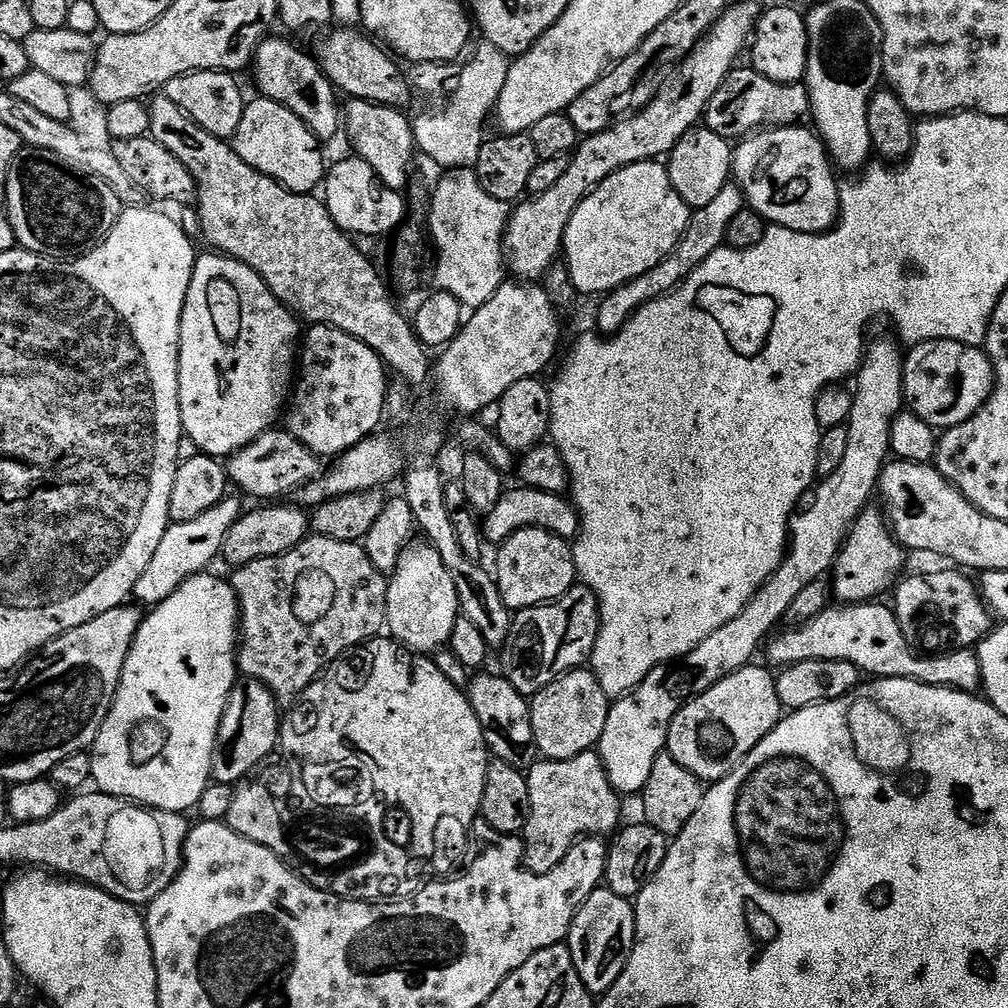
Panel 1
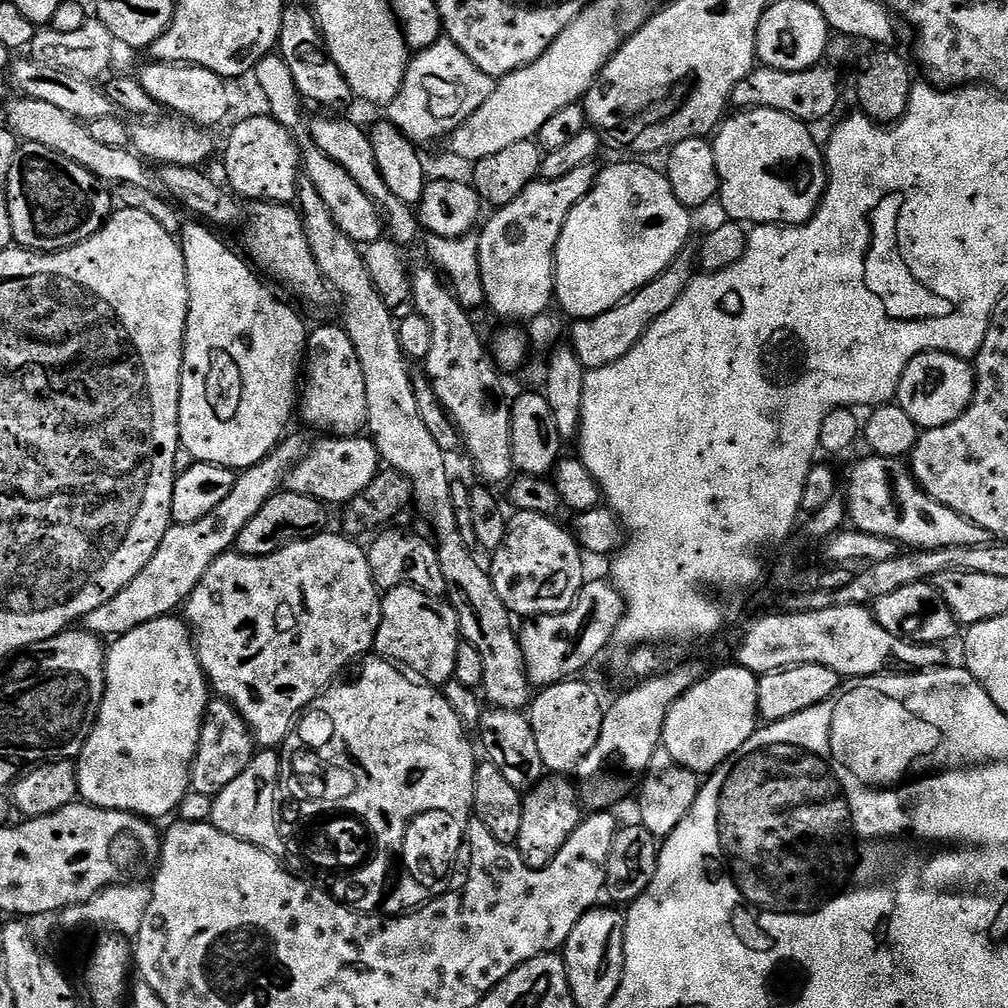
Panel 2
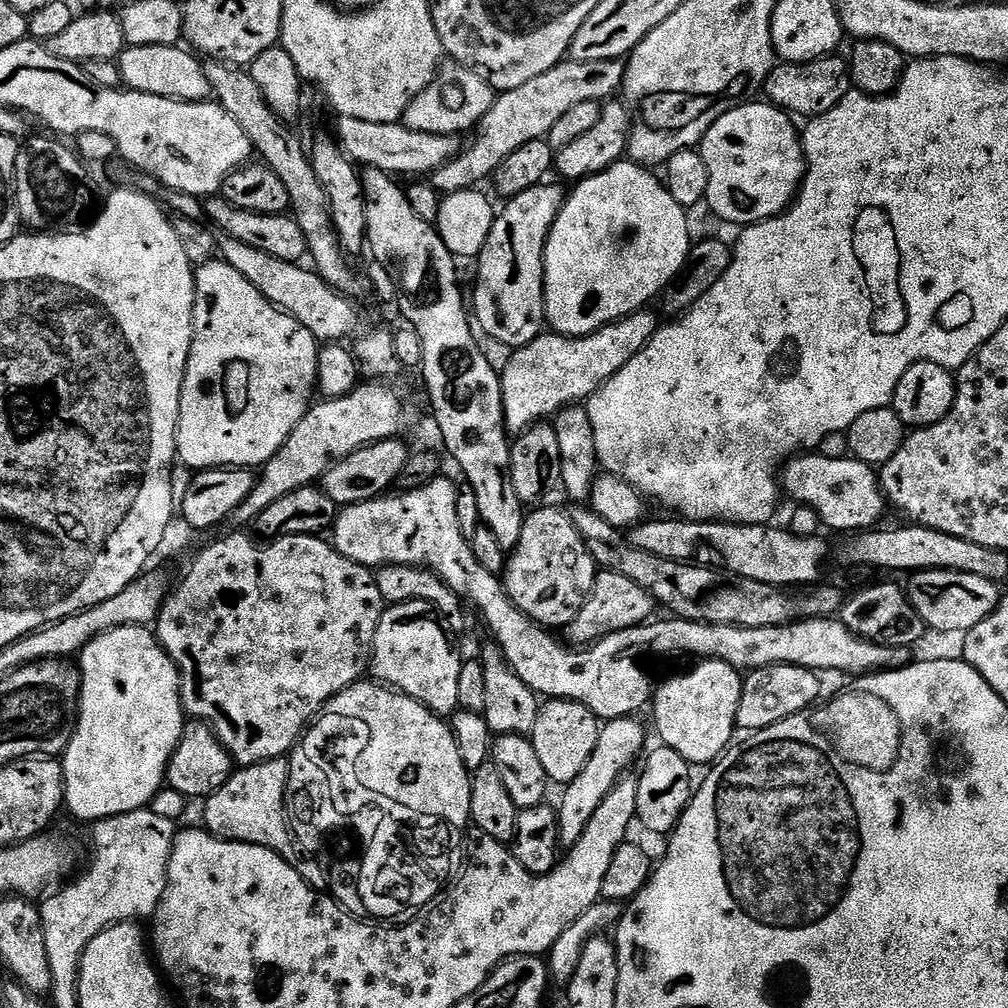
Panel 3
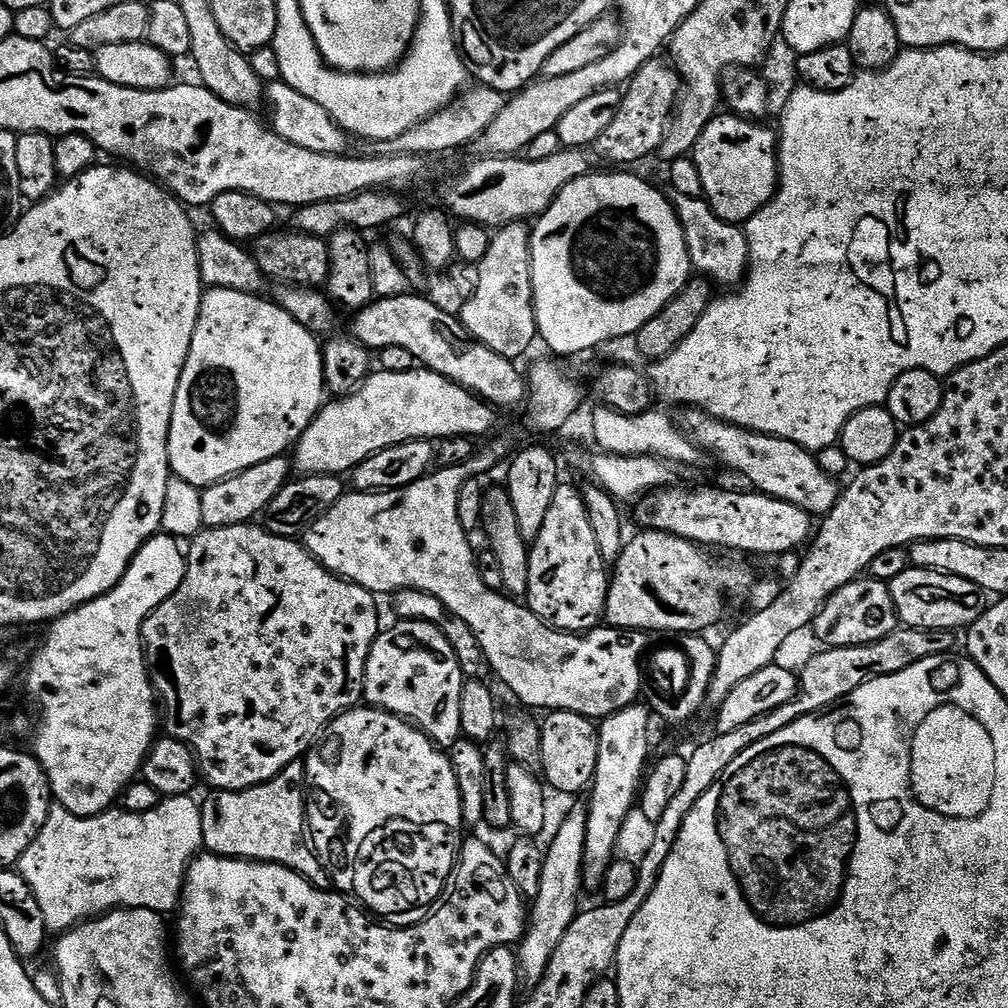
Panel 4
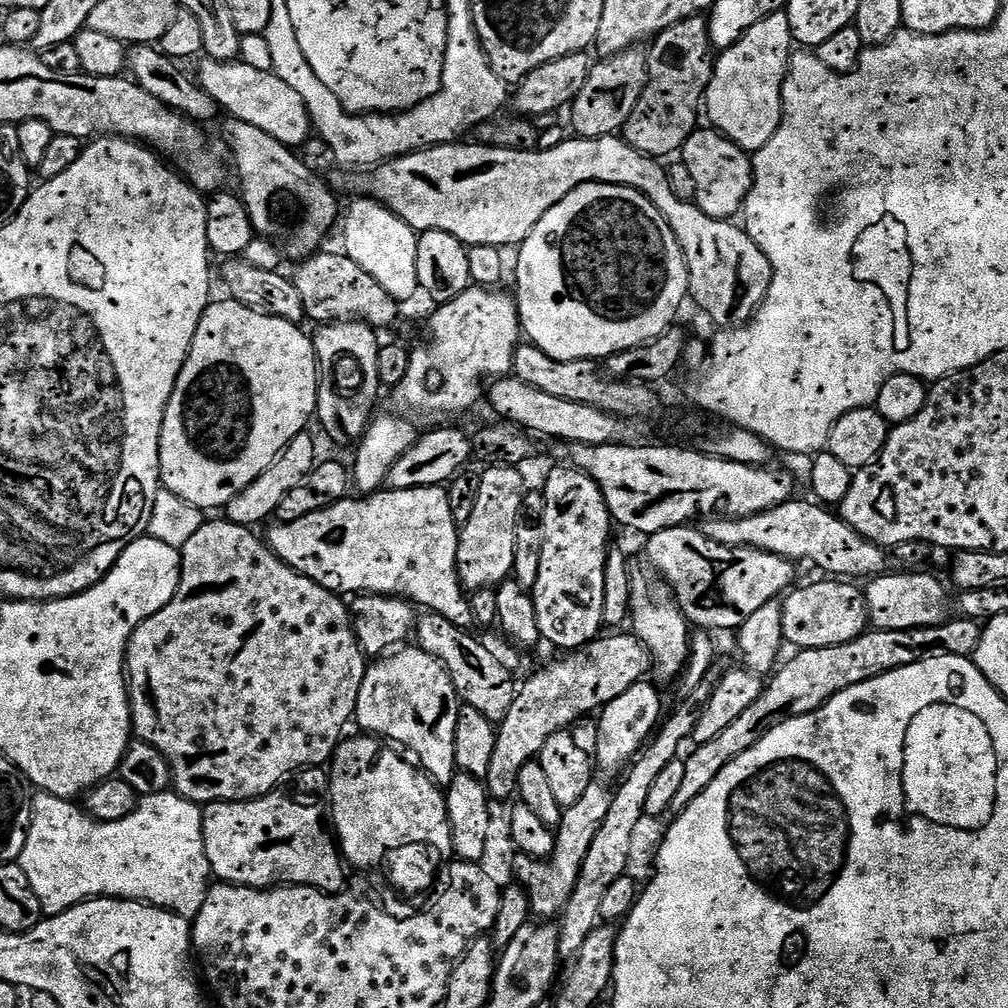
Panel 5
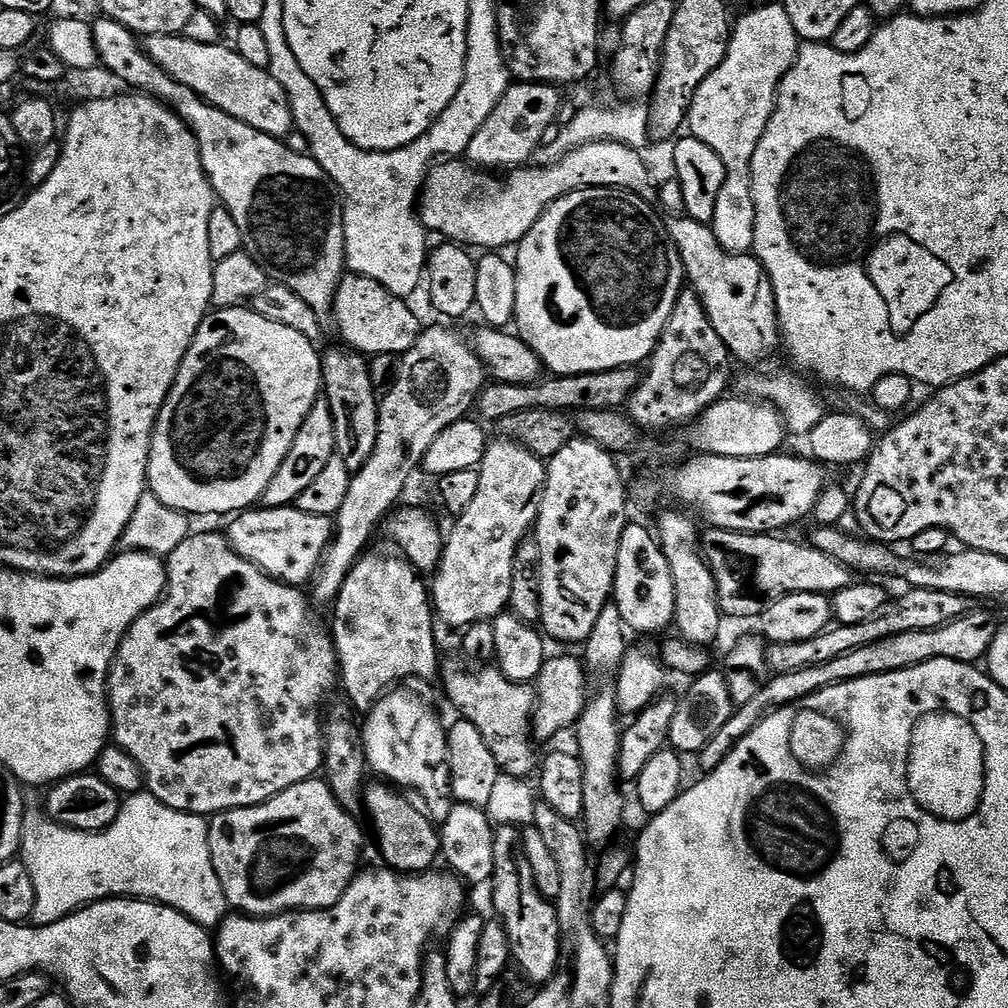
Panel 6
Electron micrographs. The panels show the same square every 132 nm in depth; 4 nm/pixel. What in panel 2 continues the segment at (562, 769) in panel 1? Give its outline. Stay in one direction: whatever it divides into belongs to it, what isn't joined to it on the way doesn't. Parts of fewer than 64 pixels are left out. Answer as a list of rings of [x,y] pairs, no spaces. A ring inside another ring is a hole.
[[[549,775],[524,796],[522,830],[518,830],[514,847],[531,868],[545,868],[556,857],[558,850],[566,846],[566,838],[574,834],[581,819],[582,805],[577,785],[563,775]]]

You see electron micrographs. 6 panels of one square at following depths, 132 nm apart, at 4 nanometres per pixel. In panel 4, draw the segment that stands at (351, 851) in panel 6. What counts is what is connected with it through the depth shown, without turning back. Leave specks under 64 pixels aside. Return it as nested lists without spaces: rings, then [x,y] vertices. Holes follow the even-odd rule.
[[[303,759],[290,762],[290,766],[283,768],[273,780],[267,780],[265,784],[259,784],[241,792],[216,790],[211,795],[208,801],[203,801],[200,810],[204,848],[211,855],[228,856],[231,860],[261,860],[264,864],[281,864],[300,873],[316,888],[328,890],[333,887],[333,877],[327,868],[320,865],[311,843],[306,839],[306,777]]]

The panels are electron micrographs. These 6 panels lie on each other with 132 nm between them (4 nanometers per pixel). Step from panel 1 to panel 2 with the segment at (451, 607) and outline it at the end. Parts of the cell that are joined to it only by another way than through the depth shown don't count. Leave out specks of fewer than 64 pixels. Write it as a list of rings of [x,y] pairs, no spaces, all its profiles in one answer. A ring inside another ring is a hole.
[[[409,584],[387,589],[380,602],[375,651],[385,660],[403,666],[425,684],[443,686],[447,680],[453,679],[454,662],[458,658],[458,646],[462,643],[461,613],[455,612],[446,601],[423,592],[421,588],[411,588]]]

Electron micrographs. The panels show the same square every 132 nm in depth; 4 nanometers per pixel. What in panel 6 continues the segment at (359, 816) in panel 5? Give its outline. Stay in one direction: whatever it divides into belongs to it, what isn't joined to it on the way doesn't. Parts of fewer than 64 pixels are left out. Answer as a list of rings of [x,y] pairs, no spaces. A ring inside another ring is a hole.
[[[384,782],[369,783],[362,796],[362,804],[368,807],[368,816],[376,827],[376,840],[380,843],[383,863],[401,874],[424,874],[440,856],[440,838],[437,829],[395,787]]]

